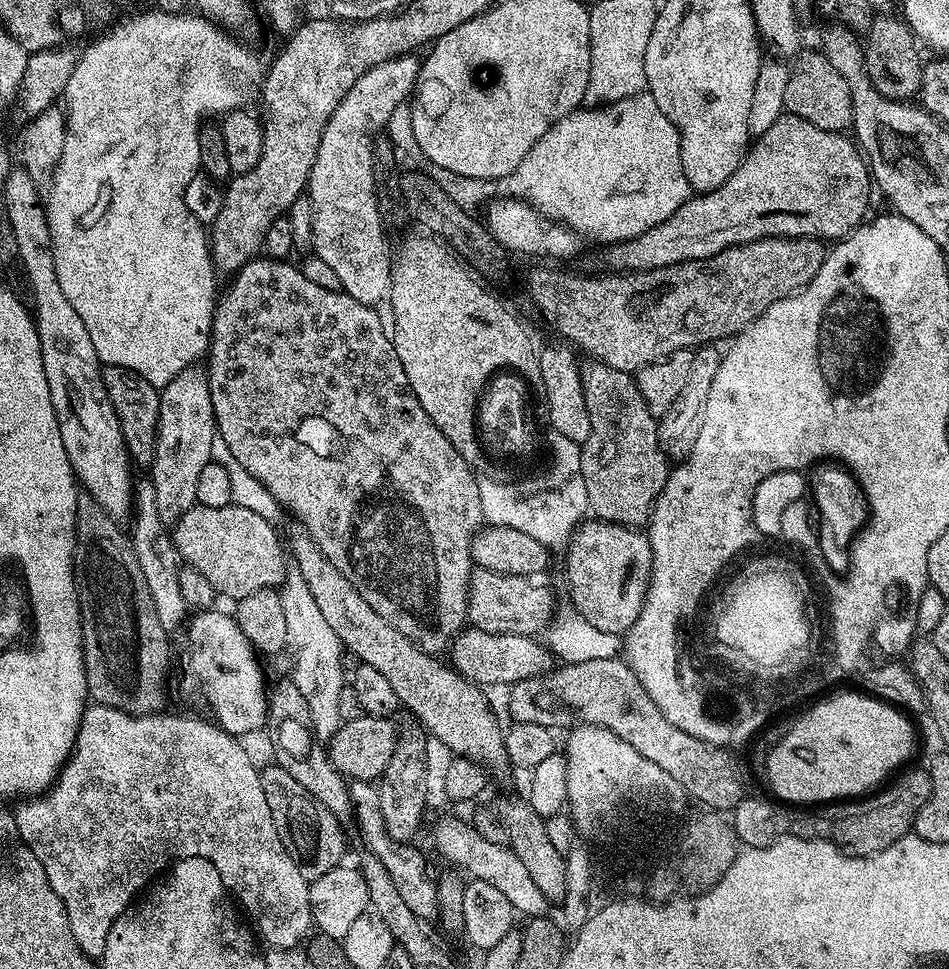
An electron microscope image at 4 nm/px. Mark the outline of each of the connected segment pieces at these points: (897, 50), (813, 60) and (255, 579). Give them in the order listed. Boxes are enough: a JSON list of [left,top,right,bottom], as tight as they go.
[[863,15,924,101],[785,51,852,132],[170,503,286,602]]

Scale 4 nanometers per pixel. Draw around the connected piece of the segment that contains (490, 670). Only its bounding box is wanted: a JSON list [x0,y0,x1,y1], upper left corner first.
[450,626,554,686]

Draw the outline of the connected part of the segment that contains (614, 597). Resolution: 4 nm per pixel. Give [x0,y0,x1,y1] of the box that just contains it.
[564,518,652,633]

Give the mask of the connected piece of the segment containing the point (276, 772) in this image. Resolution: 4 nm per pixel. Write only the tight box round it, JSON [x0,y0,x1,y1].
[260,767,345,881]

